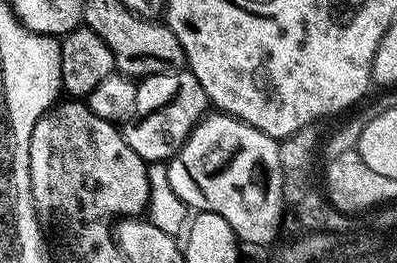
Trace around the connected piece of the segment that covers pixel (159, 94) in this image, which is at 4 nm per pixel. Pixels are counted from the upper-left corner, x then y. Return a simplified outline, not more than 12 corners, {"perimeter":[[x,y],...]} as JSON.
{"perimeter":[[187,68],[137,82],[120,132],[165,162],[210,106]]}

